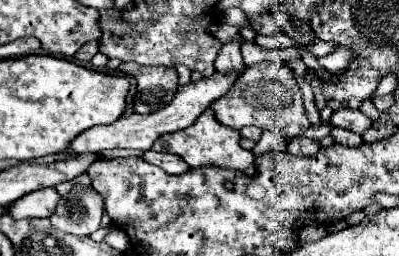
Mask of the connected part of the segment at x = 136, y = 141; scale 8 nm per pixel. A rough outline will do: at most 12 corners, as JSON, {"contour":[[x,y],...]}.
{"contour":[[237,74],[179,88],[167,108],[121,116],[69,142],[71,152],[151,150],[225,96]]}

